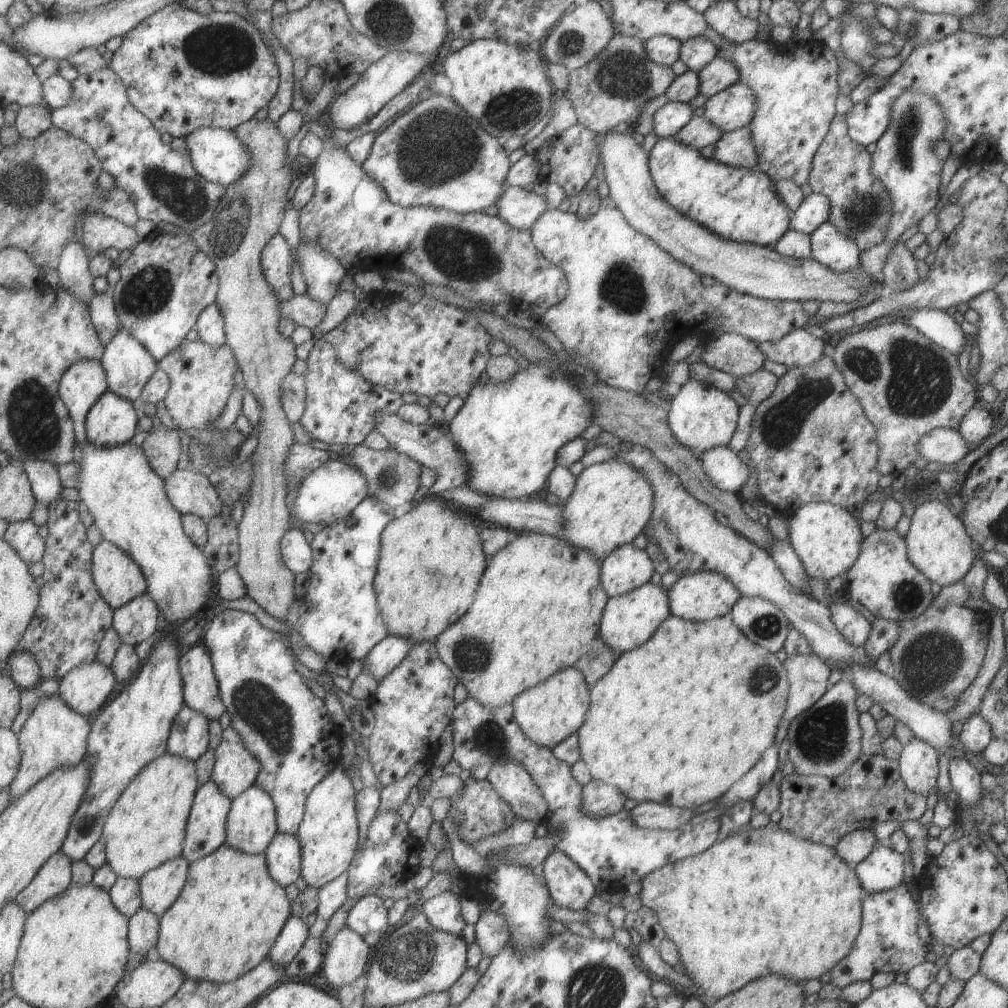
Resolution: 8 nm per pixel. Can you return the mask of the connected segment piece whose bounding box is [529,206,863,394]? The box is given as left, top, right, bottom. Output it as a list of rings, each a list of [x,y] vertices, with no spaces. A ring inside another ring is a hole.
[[[616,206],[599,208],[598,212],[594,216],[590,216],[588,220],[582,220],[580,216],[576,214],[570,214],[570,212],[563,212],[559,209],[548,209],[544,214],[538,216],[536,222],[532,222],[529,231],[532,233],[534,246],[550,261],[552,264],[559,266],[566,274],[569,282],[569,289],[566,298],[562,302],[549,308],[544,316],[540,319],[546,324],[546,329],[551,330],[558,337],[558,340],[564,345],[565,351],[569,359],[582,370],[587,373],[592,372],[594,376],[600,381],[609,384],[611,387],[618,387],[626,391],[630,391],[636,394],[644,394],[646,392],[646,384],[653,377],[661,375],[664,363],[669,359],[672,349],[676,346],[684,336],[698,336],[705,342],[710,339],[719,337],[724,333],[734,333],[745,337],[755,342],[778,342],[780,338],[784,338],[786,334],[790,334],[793,330],[804,328],[806,324],[815,323],[822,320],[828,320],[828,318],[834,318],[834,316],[840,316],[840,314],[846,314],[848,310],[854,310],[854,308],[861,306],[861,302],[852,302],[852,304],[833,303],[833,302],[821,302],[820,305],[815,308],[816,314],[814,317],[809,317],[804,308],[802,308],[803,301],[781,301],[764,299],[752,296],[750,294],[740,294],[736,290],[724,286],[722,283],[716,283],[711,287],[704,287],[704,284],[700,281],[701,274],[698,274],[696,270],[692,270],[688,264],[682,264],[678,262],[676,258],[672,258],[671,254],[662,250],[652,238],[648,238],[645,234],[636,230],[623,215],[620,209]]]

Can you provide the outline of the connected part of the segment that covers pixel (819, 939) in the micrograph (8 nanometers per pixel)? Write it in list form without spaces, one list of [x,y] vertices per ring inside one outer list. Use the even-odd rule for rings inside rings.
[[[776,820],[762,828],[752,828],[749,824],[746,824],[742,827],[742,830],[738,830],[737,834],[730,834],[728,838],[719,840],[702,854],[677,860],[672,864],[666,864],[661,869],[649,872],[641,880],[641,883],[642,892],[640,892],[639,897],[643,906],[652,909],[657,914],[662,928],[668,934],[668,938],[674,942],[679,950],[680,960],[684,964],[688,978],[698,988],[701,999],[707,1002],[716,997],[724,998],[746,986],[746,984],[750,984],[753,980],[761,976],[768,976],[768,974],[779,974],[788,978],[789,981],[805,984],[812,978],[821,978],[826,972],[831,972],[840,960],[844,960],[850,954],[854,941],[861,931],[862,899],[866,894],[860,886],[854,866],[842,860],[834,847],[802,840],[802,838],[794,836],[792,832],[778,828]]]

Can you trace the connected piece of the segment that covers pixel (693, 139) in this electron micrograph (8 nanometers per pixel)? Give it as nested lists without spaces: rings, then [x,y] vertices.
[[[693,116],[684,128],[680,128],[674,134],[674,138],[678,142],[682,142],[684,146],[691,146],[700,150],[704,146],[716,144],[722,138],[722,134],[722,130],[716,128],[712,122],[708,122],[704,116]]]

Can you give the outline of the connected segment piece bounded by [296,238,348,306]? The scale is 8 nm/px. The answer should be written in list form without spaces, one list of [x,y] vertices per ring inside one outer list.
[[[301,238],[296,256],[307,286],[305,294],[328,306],[338,294],[340,282],[347,275],[347,270],[320,244],[304,242],[304,238]]]

